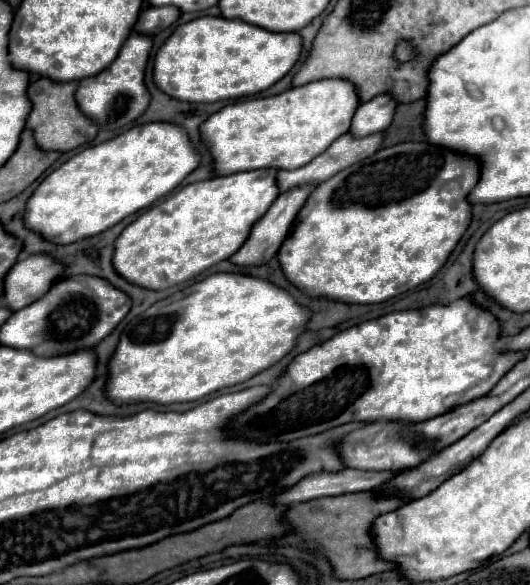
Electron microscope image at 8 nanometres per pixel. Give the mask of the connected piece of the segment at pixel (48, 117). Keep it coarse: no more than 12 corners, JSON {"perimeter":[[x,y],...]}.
{"perimeter":[[77,80],[31,82],[27,128],[41,150],[91,142],[99,124],[77,102]]}

